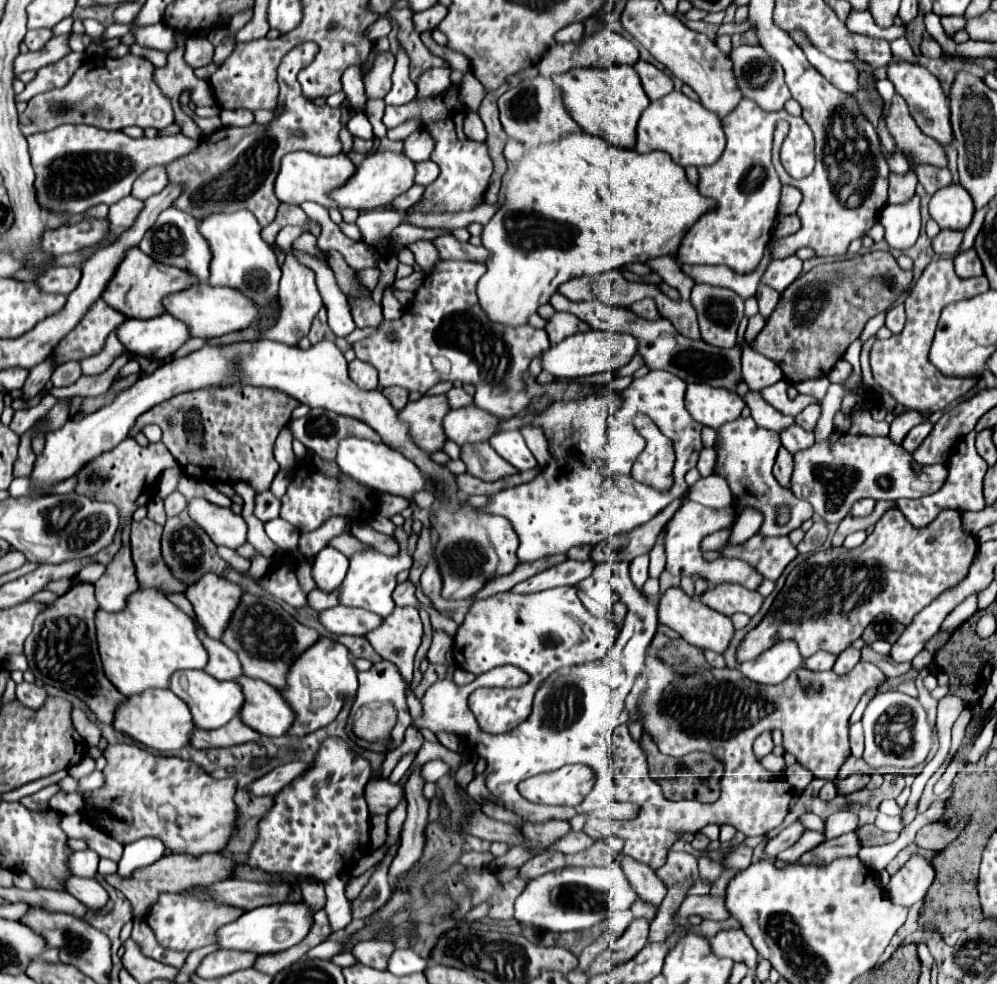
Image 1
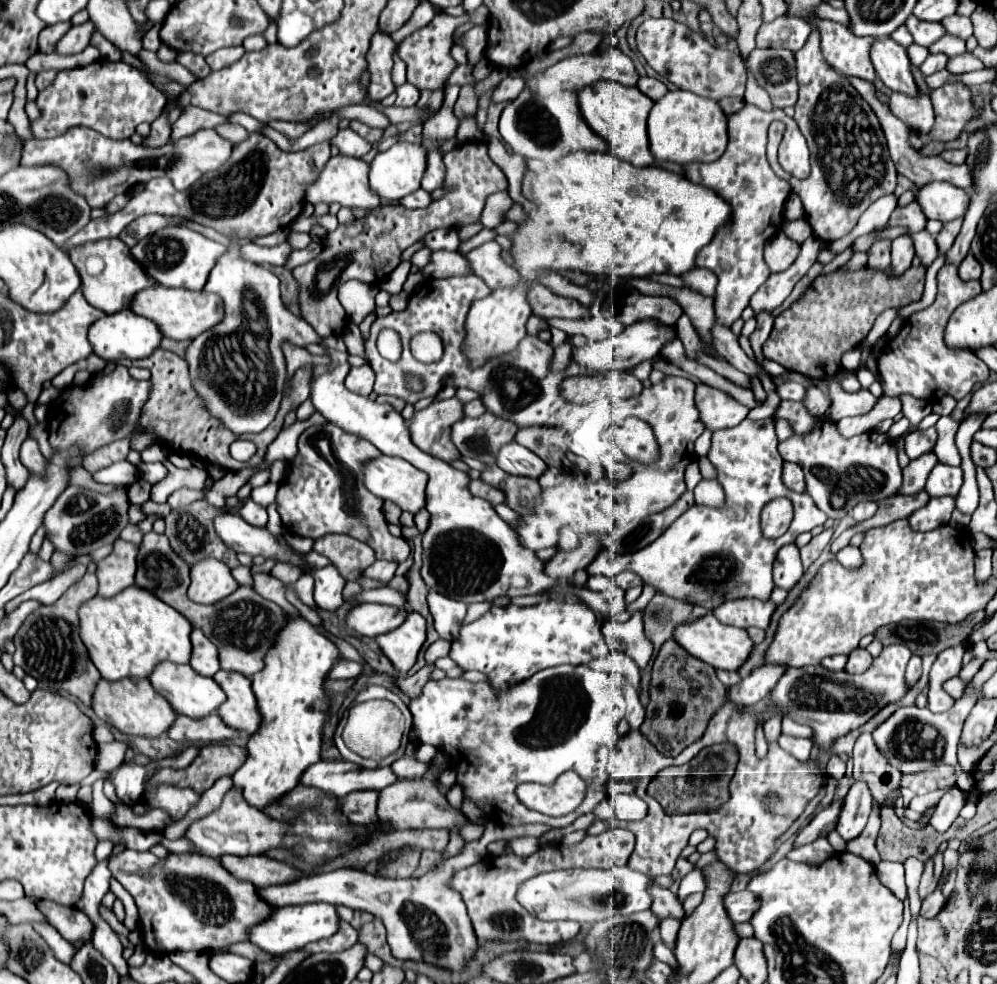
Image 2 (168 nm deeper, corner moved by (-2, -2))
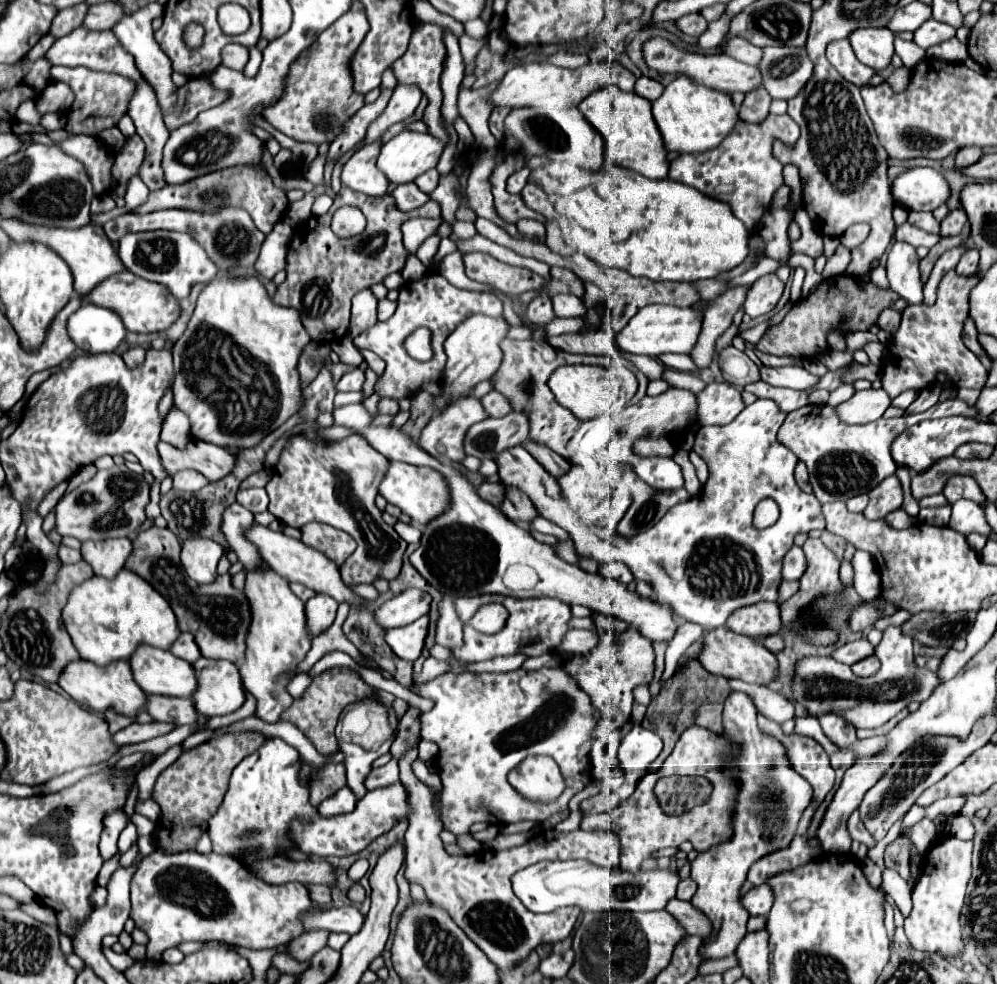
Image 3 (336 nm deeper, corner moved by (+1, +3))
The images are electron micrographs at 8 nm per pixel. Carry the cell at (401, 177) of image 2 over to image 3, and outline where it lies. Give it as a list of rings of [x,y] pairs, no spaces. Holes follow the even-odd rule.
[[[403,130],[387,144],[377,158],[379,170],[385,172],[389,182],[407,184],[423,172],[437,166],[443,152],[443,142],[431,134]]]

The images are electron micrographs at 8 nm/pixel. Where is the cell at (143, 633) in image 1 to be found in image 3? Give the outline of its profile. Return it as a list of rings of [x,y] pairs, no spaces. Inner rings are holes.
[[[127,568],[113,580],[91,576],[81,586],[75,586],[63,608],[63,626],[79,650],[79,656],[99,666],[113,660],[129,660],[139,644],[169,650],[171,642],[181,634],[175,614],[165,598],[161,598],[149,582]]]

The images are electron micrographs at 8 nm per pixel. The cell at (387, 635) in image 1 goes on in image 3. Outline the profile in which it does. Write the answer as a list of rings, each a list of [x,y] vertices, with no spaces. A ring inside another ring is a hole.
[[[423,616],[409,626],[387,630],[385,640],[399,658],[415,662],[421,656],[421,650],[425,646],[427,628],[429,628],[429,616]]]

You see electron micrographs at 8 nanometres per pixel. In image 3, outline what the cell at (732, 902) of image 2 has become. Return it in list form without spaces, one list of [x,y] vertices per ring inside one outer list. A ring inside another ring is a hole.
[[[763,884],[763,886],[757,886],[757,888],[751,888],[745,896],[743,896],[743,906],[749,910],[751,916],[757,916],[757,914],[769,914],[771,906],[773,906],[773,890],[769,884]]]

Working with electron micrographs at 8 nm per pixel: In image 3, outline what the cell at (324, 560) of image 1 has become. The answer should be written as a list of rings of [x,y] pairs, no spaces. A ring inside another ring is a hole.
[[[313,596],[305,604],[307,632],[311,634],[311,638],[319,636],[333,624],[335,612],[337,612],[337,602],[331,596]]]

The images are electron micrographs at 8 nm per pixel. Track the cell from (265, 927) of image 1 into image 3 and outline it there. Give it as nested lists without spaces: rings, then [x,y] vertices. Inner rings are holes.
[[[343,906],[343,908],[327,908],[317,910],[311,916],[301,918],[305,930],[331,930],[331,932],[347,932],[357,934],[365,922],[365,916],[355,906]]]

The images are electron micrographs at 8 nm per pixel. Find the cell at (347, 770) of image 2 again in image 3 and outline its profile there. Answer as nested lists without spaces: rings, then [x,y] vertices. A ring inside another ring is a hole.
[[[393,758],[385,766],[371,770],[371,774],[367,776],[367,788],[375,790],[375,788],[381,788],[381,786],[395,784],[397,780],[399,780],[399,768],[397,768],[397,758]]]

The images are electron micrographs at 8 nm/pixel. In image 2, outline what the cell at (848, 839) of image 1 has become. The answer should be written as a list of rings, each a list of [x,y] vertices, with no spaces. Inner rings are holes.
[[[872,813],[866,829],[864,829],[856,839],[850,839],[850,841],[846,843],[846,851],[864,857],[864,859],[870,861],[872,865],[878,865],[878,863],[880,863],[880,857],[878,857],[878,851],[876,851],[876,847],[874,847],[878,829],[880,829],[880,817],[878,817],[876,813]]]

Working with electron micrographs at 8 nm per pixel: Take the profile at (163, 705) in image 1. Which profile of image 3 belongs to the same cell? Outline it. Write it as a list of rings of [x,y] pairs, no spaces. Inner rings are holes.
[[[75,660],[75,662],[69,662],[57,684],[75,700],[79,702],[81,706],[93,710],[93,712],[105,712],[109,708],[113,708],[115,712],[119,714],[125,714],[125,716],[135,716],[139,710],[145,708],[145,700],[147,700],[147,694],[143,694],[143,690],[135,684],[133,680],[133,674],[131,674],[131,668],[129,668],[129,662],[127,660],[119,660],[119,662],[111,662],[107,666],[95,666],[93,662],[89,660]]]

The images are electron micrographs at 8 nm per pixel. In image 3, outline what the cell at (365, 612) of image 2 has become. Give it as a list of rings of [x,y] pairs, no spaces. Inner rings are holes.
[[[407,588],[399,596],[387,600],[379,612],[377,622],[383,628],[397,628],[415,622],[417,618],[429,614],[431,610],[431,596],[417,588]]]

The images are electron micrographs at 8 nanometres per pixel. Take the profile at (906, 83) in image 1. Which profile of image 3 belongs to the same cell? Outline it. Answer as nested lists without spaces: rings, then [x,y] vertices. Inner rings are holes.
[[[859,28],[849,34],[849,44],[859,62],[873,70],[883,70],[891,64],[893,34],[887,28]]]

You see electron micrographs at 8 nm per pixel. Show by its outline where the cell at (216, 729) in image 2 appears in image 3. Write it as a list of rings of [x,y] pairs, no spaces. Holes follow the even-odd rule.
[[[149,696],[147,712],[157,722],[175,722],[175,724],[193,724],[197,720],[197,710],[189,698],[167,698],[167,696]]]

